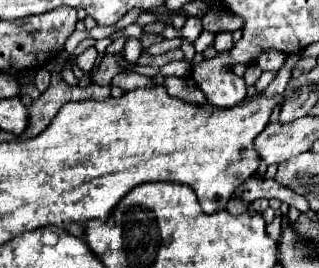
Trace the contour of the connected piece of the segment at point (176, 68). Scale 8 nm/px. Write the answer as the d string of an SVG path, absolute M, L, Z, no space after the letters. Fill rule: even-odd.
M180 60L180 62L170 62L166 66L160 68L160 74L162 76L188 76L190 74L190 62L186 60Z

